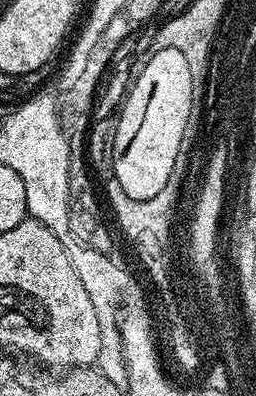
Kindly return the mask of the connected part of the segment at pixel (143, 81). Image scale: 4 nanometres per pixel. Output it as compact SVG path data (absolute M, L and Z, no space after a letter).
M178 50L158 51L138 72L117 112L111 156L121 190L129 198L145 200L165 190L169 174L178 165L179 153L184 151L183 135L187 123L193 120L193 87L188 63Z

